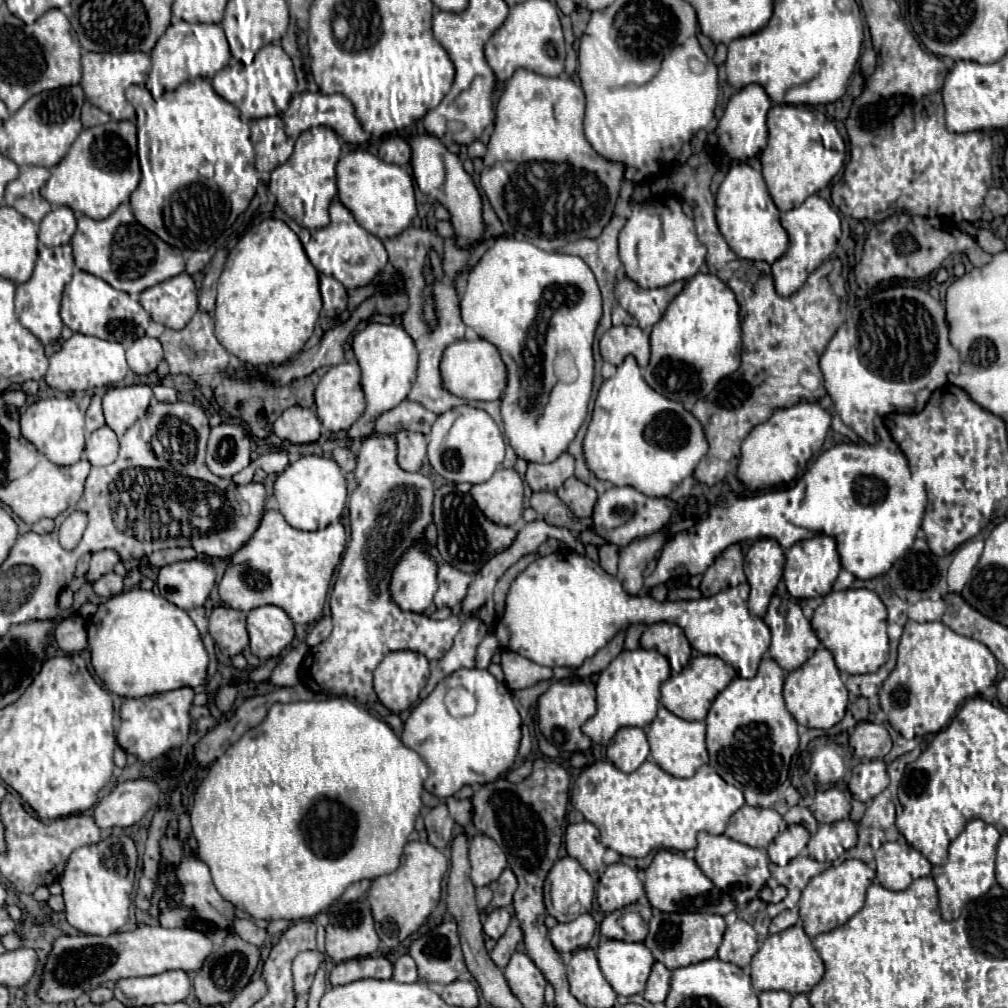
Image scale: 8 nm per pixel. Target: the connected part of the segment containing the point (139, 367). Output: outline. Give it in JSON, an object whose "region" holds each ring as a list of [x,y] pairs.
{"region":[[[137,338],[127,348],[127,364],[135,374],[151,374],[163,360],[163,348],[157,338]]]}

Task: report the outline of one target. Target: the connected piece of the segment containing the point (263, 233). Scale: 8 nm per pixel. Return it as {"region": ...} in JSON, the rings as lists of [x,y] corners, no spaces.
{"region":[[[261,220],[227,256],[217,286],[215,338],[241,362],[279,366],[303,350],[313,334],[319,312],[319,274],[309,262],[297,234],[283,220]]]}

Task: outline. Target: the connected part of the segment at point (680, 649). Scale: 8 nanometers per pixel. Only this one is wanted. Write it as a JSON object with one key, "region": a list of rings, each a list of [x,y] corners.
{"region":[[[651,624],[641,636],[641,648],[655,648],[667,656],[673,673],[679,673],[691,658],[691,646],[677,624]]]}

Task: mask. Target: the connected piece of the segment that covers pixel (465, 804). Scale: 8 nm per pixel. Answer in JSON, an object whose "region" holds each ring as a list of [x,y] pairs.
{"region":[[[449,796],[449,798],[445,800],[445,804],[449,806],[451,816],[455,818],[455,822],[457,822],[461,828],[465,828],[465,826],[471,822],[471,818],[473,818],[473,814],[471,814],[471,800],[457,800],[457,798]]]}

